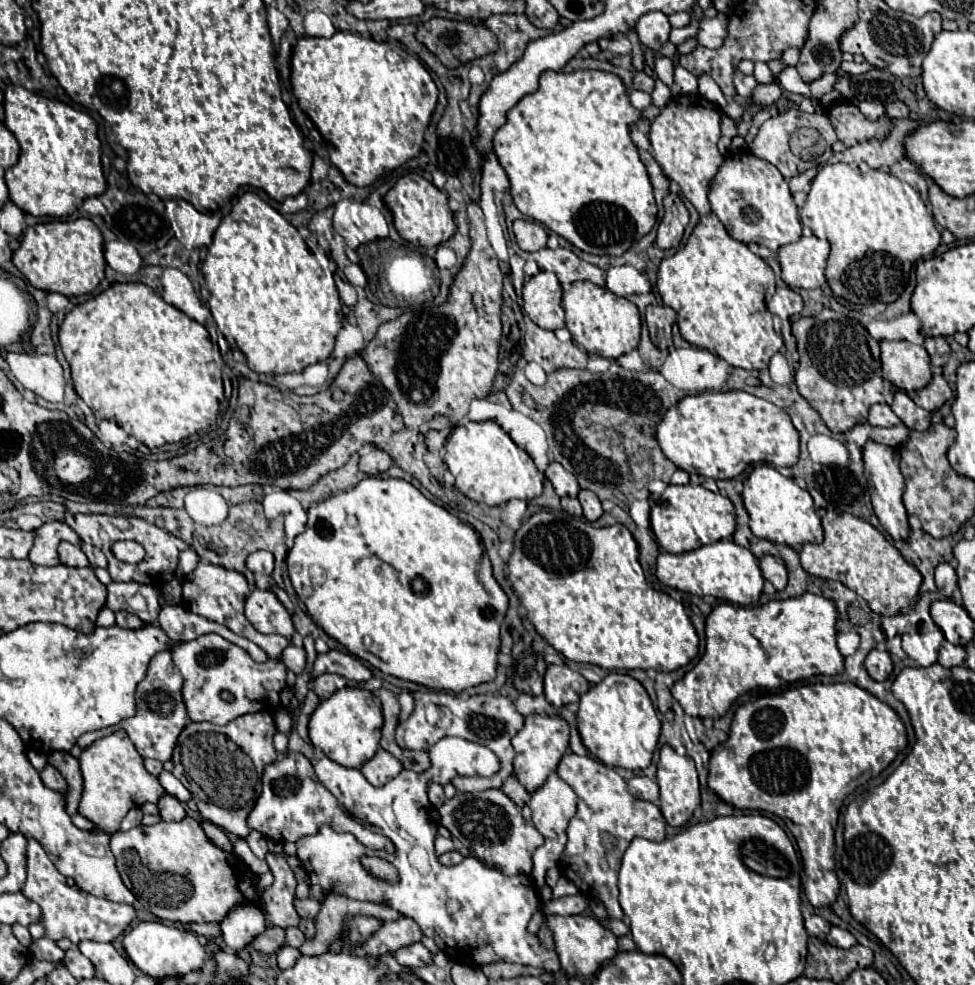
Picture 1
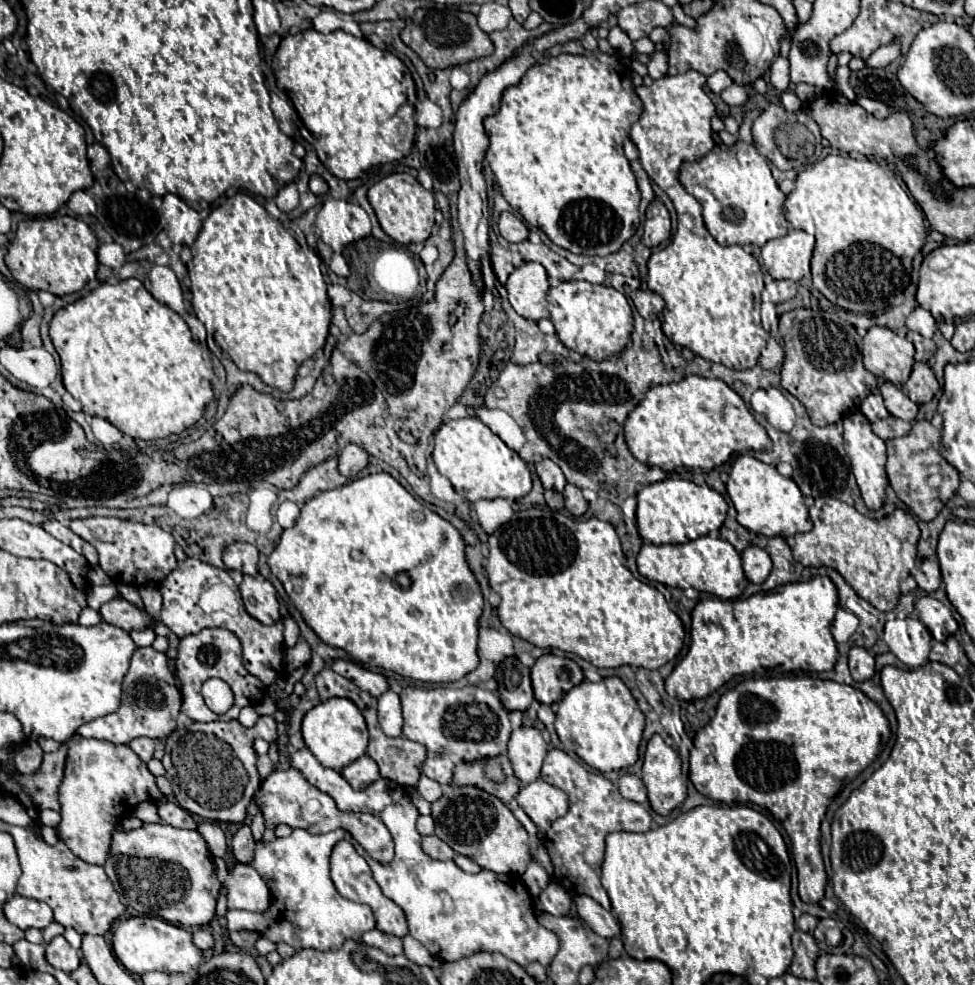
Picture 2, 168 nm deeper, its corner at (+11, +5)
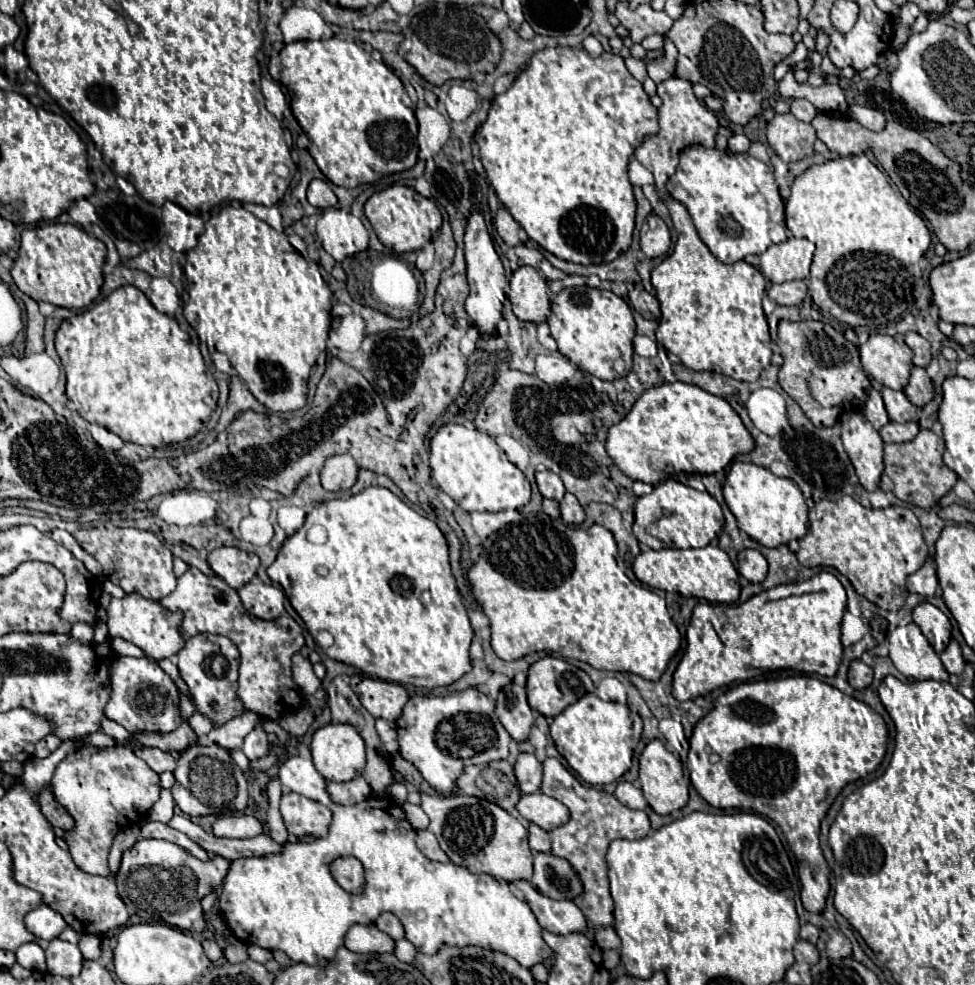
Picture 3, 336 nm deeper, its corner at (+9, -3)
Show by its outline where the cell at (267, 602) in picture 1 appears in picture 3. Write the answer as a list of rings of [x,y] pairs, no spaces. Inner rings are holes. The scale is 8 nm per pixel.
[[[252,579],[238,591],[246,611],[258,619],[274,621],[284,613],[284,593],[274,585],[264,585],[260,579]]]

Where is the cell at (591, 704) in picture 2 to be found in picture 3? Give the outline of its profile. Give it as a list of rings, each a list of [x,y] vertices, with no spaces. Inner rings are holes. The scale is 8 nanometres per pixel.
[[[586,693],[580,697],[580,701],[568,705],[568,709],[556,715],[550,725],[550,735],[556,743],[556,749],[590,785],[614,783],[632,767],[634,749],[642,732],[642,719],[634,717],[626,703],[602,701],[594,693]]]

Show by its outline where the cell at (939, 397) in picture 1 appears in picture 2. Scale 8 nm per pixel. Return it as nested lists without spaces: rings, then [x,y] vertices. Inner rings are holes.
[[[916,363],[912,367],[908,381],[902,385],[902,389],[914,403],[922,405],[922,403],[928,403],[938,393],[940,385],[928,363]]]

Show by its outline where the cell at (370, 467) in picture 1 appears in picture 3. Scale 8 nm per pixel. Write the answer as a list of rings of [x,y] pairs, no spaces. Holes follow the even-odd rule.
[[[334,455],[324,463],[322,485],[328,491],[350,489],[358,479],[358,465],[352,455]]]

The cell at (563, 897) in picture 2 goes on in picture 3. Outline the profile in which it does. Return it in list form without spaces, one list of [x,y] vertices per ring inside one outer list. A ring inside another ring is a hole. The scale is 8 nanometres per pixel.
[[[512,881],[510,889],[518,899],[530,905],[542,929],[558,935],[586,931],[586,917],[576,907],[574,901],[568,901],[568,899],[556,901],[546,895],[540,895],[528,881]]]

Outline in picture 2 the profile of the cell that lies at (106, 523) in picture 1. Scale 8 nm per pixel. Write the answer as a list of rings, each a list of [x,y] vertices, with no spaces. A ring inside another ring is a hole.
[[[88,517],[74,519],[68,527],[84,541],[96,547],[102,571],[116,583],[128,583],[136,587],[158,587],[176,567],[174,537],[170,537],[170,533],[162,531],[158,525],[144,525],[116,517]]]

